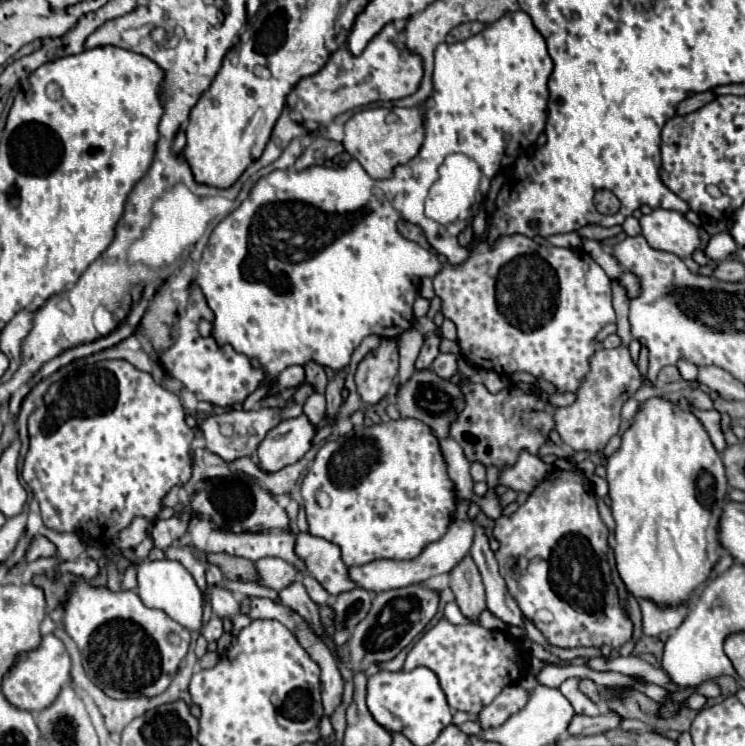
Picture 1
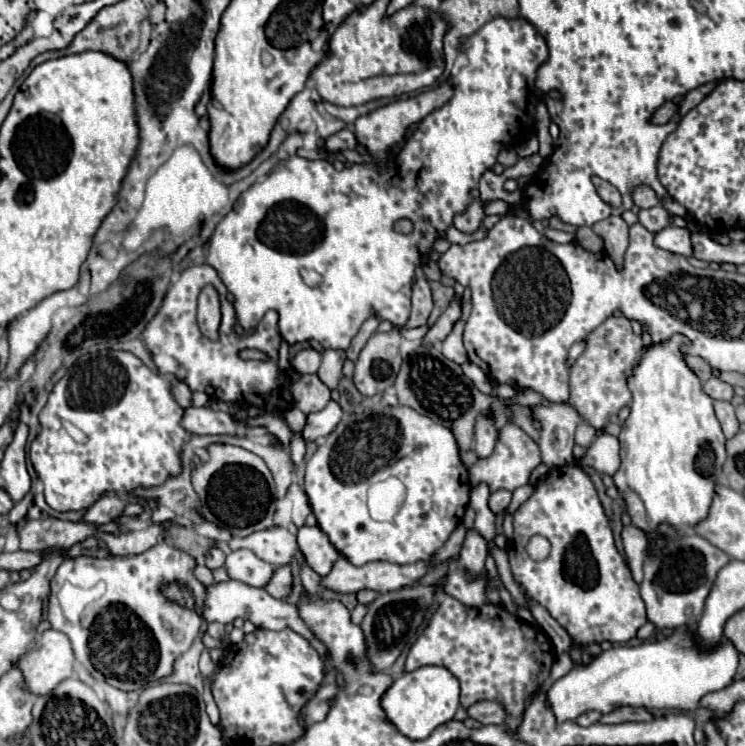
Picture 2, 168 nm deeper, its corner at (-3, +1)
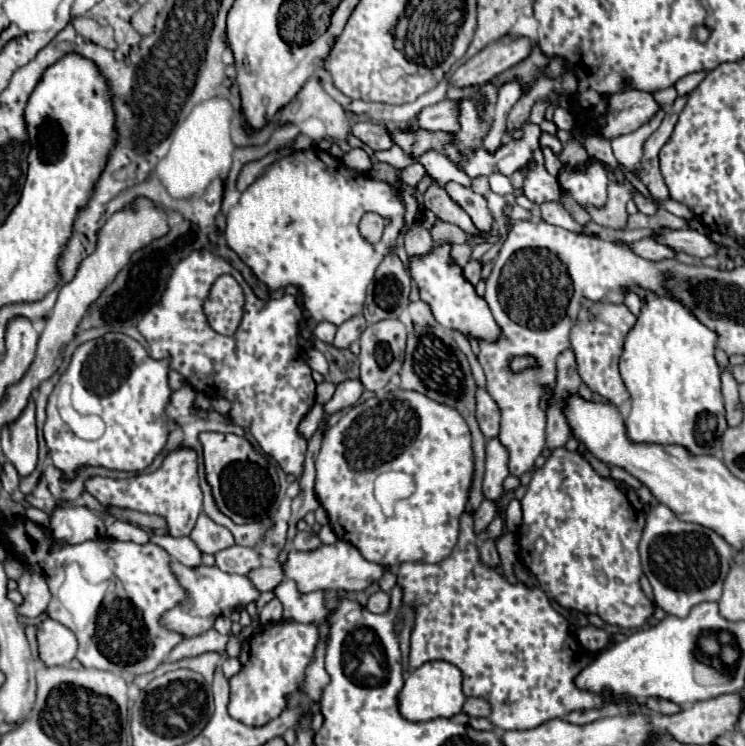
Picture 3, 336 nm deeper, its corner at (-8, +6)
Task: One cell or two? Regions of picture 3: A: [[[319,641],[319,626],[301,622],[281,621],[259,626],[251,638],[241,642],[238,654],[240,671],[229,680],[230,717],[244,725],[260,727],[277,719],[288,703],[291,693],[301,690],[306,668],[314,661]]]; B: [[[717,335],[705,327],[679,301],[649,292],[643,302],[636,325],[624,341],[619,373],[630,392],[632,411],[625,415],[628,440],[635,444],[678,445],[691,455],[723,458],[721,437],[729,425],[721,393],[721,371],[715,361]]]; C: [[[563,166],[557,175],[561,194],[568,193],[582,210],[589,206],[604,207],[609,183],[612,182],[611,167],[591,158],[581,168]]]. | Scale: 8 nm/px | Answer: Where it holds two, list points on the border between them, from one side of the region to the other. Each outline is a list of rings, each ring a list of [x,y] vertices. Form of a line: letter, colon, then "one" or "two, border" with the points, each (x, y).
A: one
B: one
C: one

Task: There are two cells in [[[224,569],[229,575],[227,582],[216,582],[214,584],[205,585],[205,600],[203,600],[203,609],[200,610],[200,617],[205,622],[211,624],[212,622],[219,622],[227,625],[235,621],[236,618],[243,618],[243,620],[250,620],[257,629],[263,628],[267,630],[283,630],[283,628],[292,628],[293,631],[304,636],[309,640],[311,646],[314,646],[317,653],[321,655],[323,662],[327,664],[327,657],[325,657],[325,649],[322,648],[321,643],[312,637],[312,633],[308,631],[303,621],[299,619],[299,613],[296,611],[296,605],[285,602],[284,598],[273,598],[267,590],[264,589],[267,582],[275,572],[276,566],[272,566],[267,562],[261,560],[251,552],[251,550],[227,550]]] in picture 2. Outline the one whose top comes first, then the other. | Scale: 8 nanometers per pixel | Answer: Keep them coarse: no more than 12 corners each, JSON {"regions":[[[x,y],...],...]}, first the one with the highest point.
{"regions":[[[227,550],[229,579],[264,588],[276,566],[251,550]],[[235,580],[205,585],[200,617],[257,629],[292,628],[327,664],[296,605]]]}

